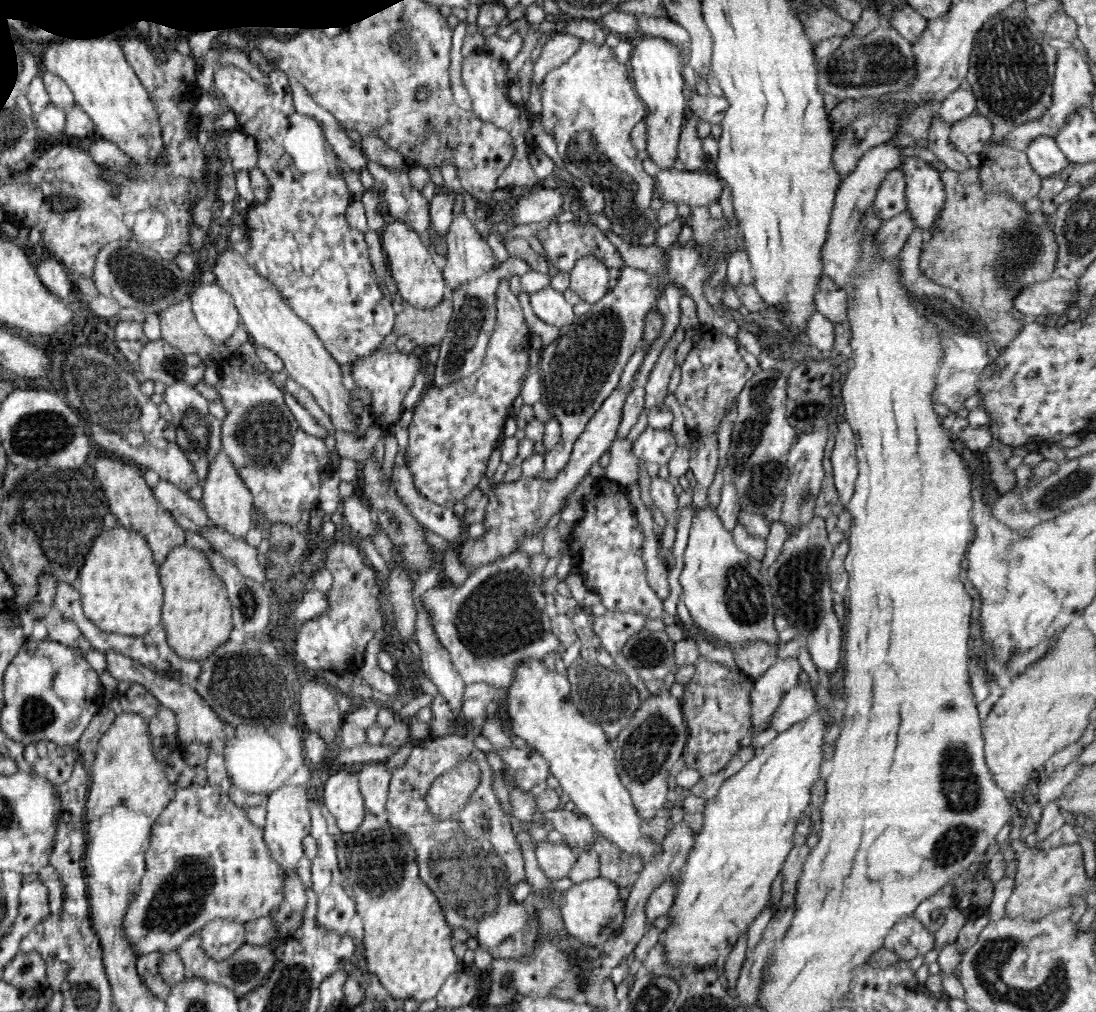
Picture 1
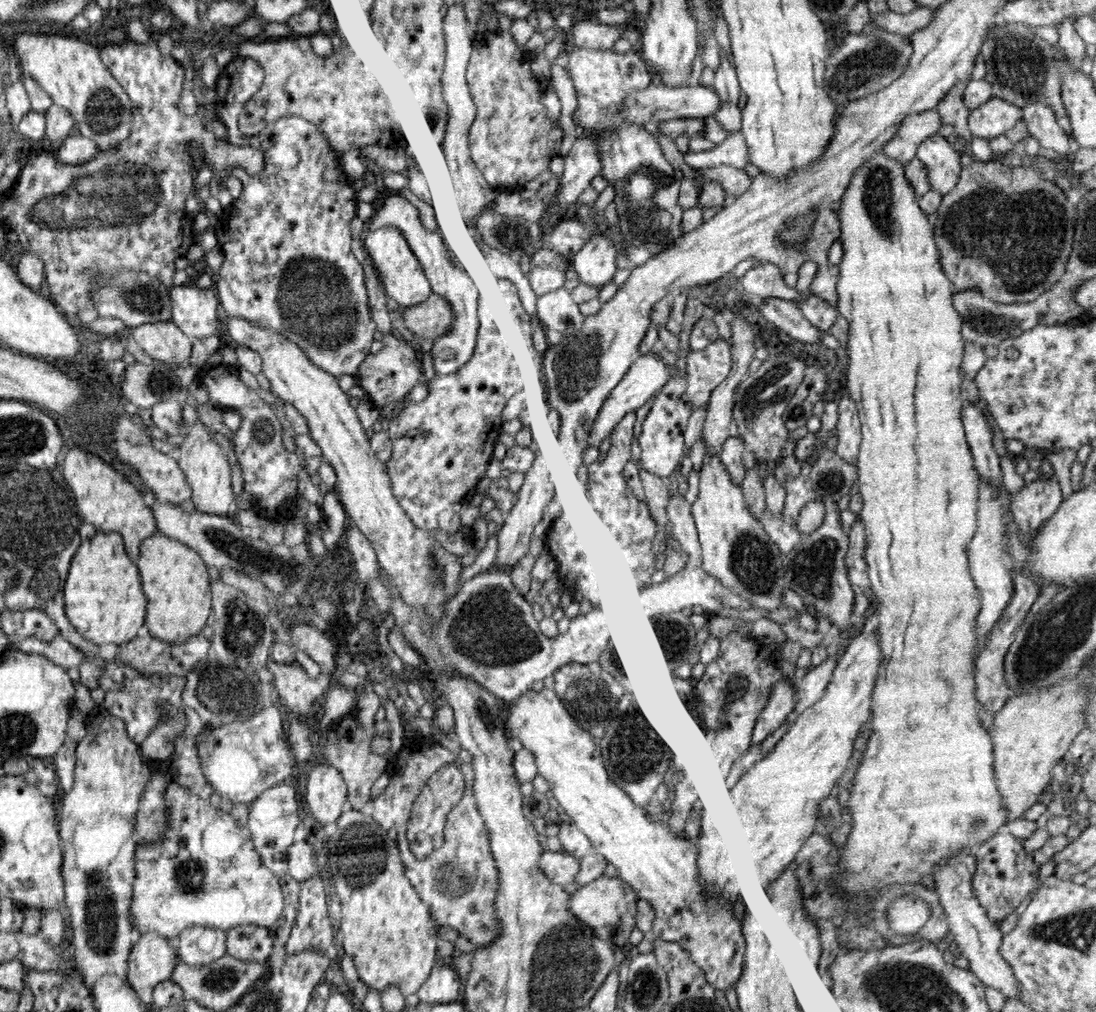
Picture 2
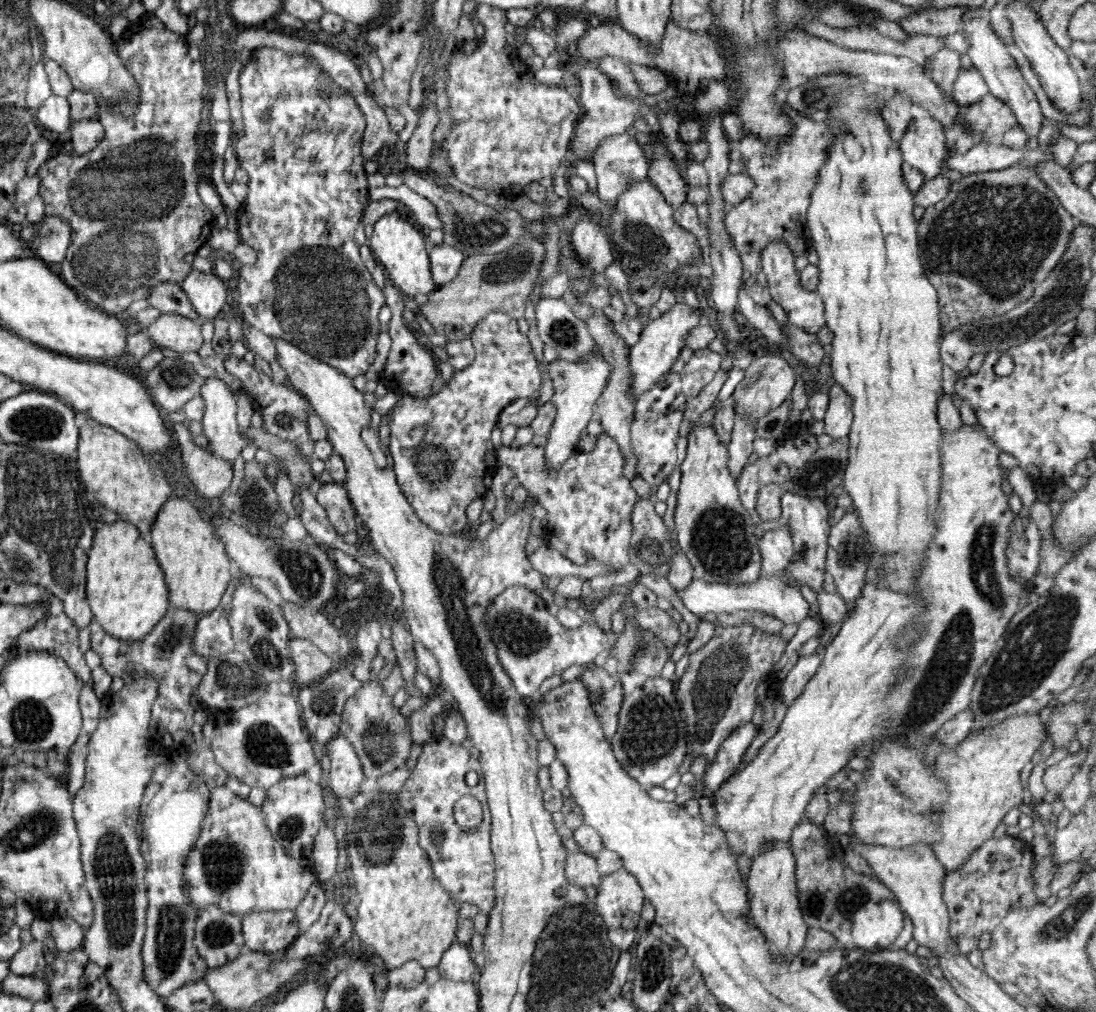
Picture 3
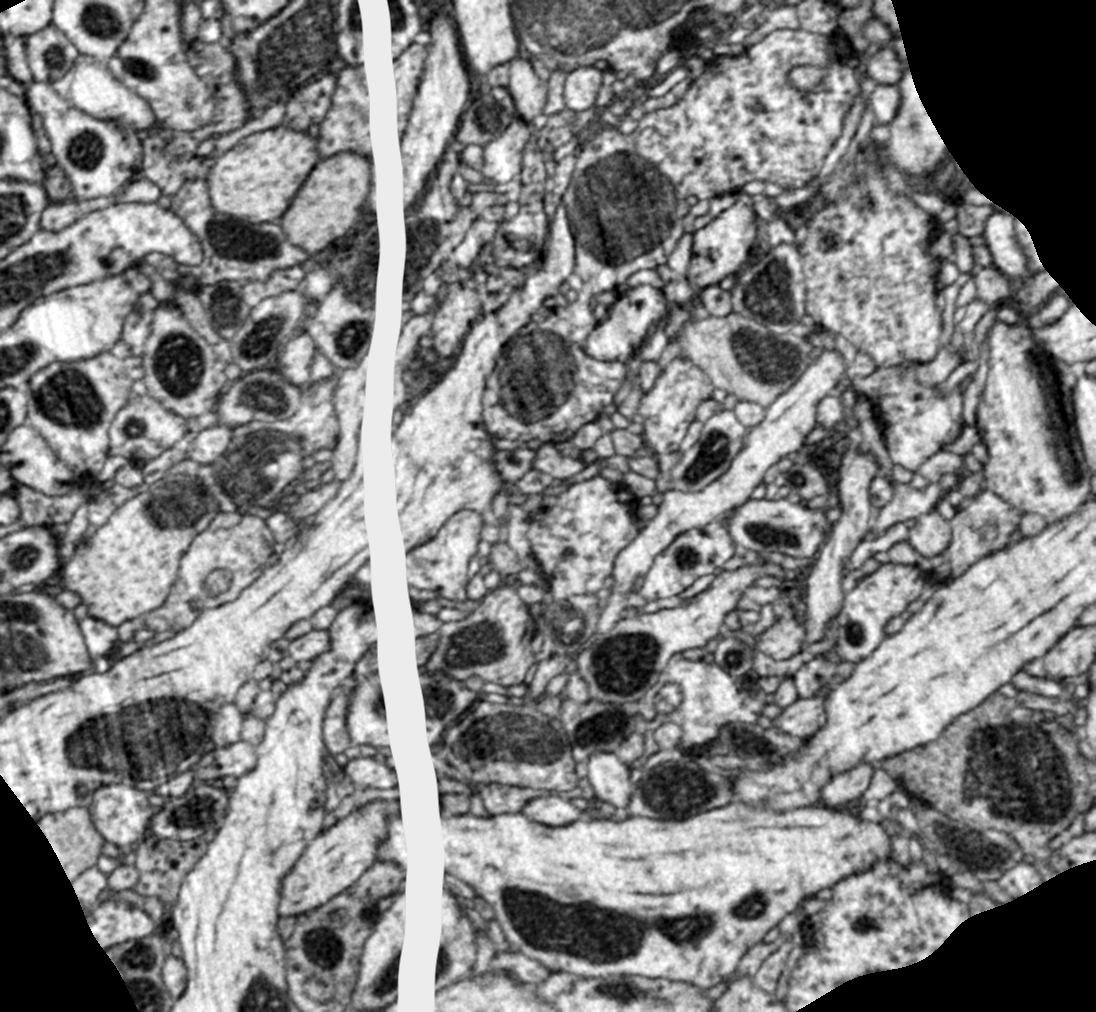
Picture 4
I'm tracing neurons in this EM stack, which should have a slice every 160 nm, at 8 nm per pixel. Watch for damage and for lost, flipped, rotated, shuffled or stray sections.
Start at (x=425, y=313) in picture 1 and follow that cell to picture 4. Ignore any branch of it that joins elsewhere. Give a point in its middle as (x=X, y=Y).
(x=739, y=357)

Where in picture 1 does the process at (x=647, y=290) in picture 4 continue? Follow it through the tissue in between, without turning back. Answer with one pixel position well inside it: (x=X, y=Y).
(x=389, y=377)

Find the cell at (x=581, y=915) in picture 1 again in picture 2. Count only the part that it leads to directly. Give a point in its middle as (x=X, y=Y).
(x=608, y=905)

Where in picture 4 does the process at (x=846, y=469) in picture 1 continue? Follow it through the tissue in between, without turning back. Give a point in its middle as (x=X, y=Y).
(x=806, y=716)

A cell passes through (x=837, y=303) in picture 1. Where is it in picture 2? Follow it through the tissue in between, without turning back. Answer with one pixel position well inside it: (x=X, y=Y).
(x=587, y=365)

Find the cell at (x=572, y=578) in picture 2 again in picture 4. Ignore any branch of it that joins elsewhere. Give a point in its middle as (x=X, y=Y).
(x=574, y=543)

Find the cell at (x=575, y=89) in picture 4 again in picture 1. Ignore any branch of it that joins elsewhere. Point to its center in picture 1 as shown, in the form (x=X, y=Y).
(x=217, y=314)

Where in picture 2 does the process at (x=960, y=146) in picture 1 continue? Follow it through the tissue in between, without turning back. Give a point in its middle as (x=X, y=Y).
(x=993, y=119)

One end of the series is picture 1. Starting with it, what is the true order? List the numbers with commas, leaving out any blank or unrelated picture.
1, 2, 3, 4

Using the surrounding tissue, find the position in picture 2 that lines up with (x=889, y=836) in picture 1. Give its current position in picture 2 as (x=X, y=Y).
(x=911, y=826)

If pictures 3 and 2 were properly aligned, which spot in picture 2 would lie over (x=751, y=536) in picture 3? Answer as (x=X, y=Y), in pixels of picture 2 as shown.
(x=767, y=529)

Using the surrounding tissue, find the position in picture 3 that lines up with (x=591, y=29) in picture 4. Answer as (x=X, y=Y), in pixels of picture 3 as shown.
(x=147, y=245)

